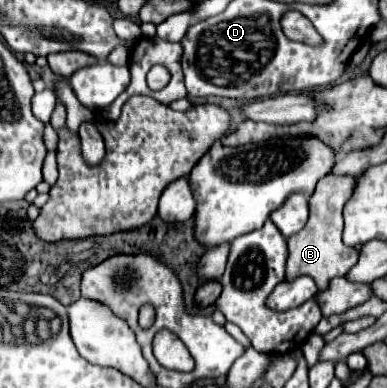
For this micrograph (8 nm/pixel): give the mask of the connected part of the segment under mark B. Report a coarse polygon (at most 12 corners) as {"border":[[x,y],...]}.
{"border":[[325,175],[309,221],[287,239],[287,277],[319,291],[345,277],[359,251],[341,241],[343,205],[359,177]]}

